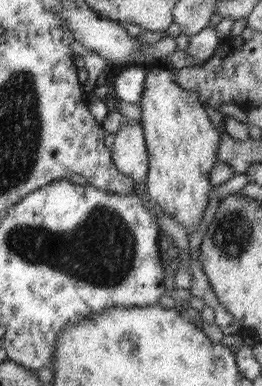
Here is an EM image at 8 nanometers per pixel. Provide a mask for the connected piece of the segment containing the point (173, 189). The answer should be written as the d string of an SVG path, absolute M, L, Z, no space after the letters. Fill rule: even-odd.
M147 68L145 96L141 102L141 119L144 137L148 148L148 178L145 180L149 196L155 200L161 210L171 216L179 224L187 228L188 235L199 226L209 204L209 194L213 190L209 181L209 172L213 170L217 159L217 152L221 144L221 134L217 132L215 124L207 118L200 98L196 92L183 89L176 84L175 76L171 69Z

